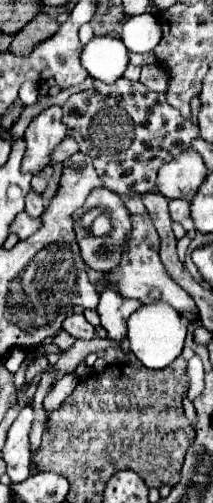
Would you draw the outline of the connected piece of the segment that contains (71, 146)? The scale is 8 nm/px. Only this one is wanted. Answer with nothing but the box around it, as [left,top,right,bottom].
[52,136,78,162]

